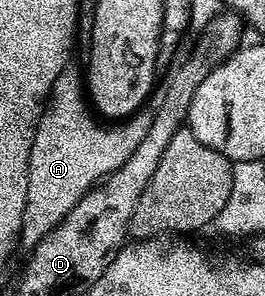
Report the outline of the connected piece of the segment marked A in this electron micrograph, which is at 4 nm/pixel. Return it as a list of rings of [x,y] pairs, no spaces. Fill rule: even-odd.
[[[69,67],[54,79],[54,87],[48,92],[40,121],[36,124],[30,151],[26,207],[22,211],[18,242],[21,250],[30,251],[40,243],[54,227],[58,227],[60,220],[70,212],[74,203],[78,203],[78,199],[82,199],[82,195],[122,167],[122,163],[134,153],[134,147],[142,143],[146,131],[150,131],[152,113],[144,112],[137,111],[115,123],[105,123],[94,116],[86,100],[81,70],[79,73],[75,67]]]

